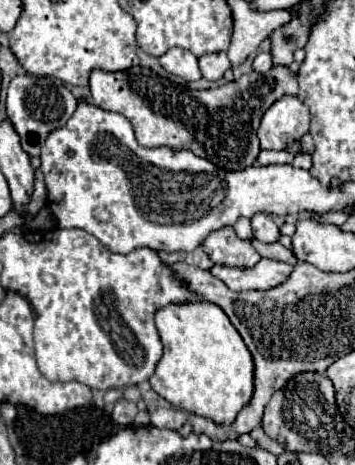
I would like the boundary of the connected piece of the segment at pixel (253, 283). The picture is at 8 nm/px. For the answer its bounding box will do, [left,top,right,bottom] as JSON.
[209,259,293,291]

